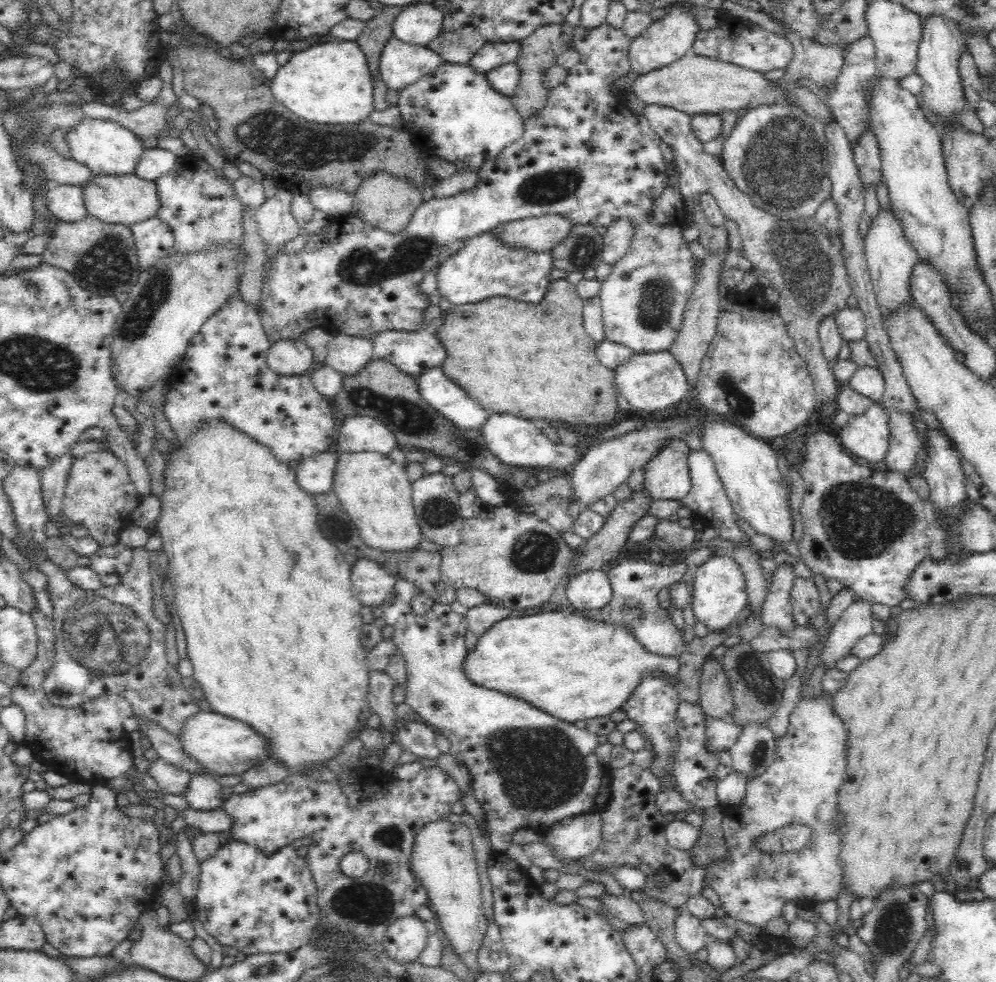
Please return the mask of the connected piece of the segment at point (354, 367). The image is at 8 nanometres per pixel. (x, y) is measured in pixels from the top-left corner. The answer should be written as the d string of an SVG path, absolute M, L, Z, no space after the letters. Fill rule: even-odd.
M333 334L328 343L324 364L330 365L342 375L351 375L372 359L371 339L364 336Z

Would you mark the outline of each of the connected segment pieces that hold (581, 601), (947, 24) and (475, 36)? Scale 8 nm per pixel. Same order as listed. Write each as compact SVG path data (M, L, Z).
M586 570L571 576L566 584L565 597L575 612L590 608L601 609L612 596L608 576L604 570Z
M932 14L922 17L922 40L918 42L917 60L914 73L923 81L923 104L931 108L936 114L949 117L957 110L963 110L964 93L958 75L958 58L965 50L965 39L961 28L948 16Z
M463 27L455 32L442 32L429 45L445 63L467 65L476 50L486 44L474 28Z

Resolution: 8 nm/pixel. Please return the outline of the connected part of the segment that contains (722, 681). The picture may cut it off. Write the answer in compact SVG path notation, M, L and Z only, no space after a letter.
M709 657L702 668L699 703L712 718L730 719L734 697L719 659Z

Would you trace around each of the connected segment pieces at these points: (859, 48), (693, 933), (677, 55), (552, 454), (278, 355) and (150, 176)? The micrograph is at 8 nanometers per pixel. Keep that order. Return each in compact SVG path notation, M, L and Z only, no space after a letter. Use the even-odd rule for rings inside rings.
M867 35L860 36L858 40L852 42L848 47L845 55L845 64L840 70L840 77L838 85L834 89L822 91L818 89L812 81L802 79L802 82L807 88L811 88L815 94L824 101L824 104L830 109L832 116L842 125L846 136L850 141L852 147L857 143L857 138L863 133L865 126L868 124L868 101L866 98L866 84L868 80L876 78L876 61L874 61L874 54L876 54L875 45L872 39Z
M685 905L682 913L677 914L675 922L675 935L680 946L691 956L702 948L707 947L709 934L701 925L701 919L694 918L687 910Z
M682 1L680 6L674 6L670 13L656 20L653 24L636 39L632 39L628 52L628 61L633 72L646 74L653 70L668 66L691 53L696 34L700 32L700 27L694 23L694 18L688 13L689 2Z
M491 413L482 426L481 435L486 441L488 450L496 455L504 464L514 465L516 468L537 472L542 468L546 470L569 470L577 461L579 454L576 446L569 446L560 441L554 442L541 430L538 430L534 421L514 416L513 414Z
M278 339L271 343L266 353L267 365L279 375L302 375L308 374L311 369L309 366L313 362L313 354L307 344L300 339Z
M148 145L138 164L134 165L133 173L142 180L156 180L170 172L178 164L178 158L155 145Z

